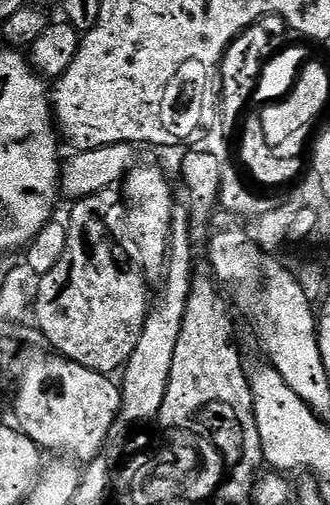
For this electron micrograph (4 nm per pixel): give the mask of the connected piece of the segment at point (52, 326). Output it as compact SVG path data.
M115 188L89 194L70 207L71 217L65 220L69 242L61 262L41 278L33 320L60 356L89 370L115 374L126 365L143 333L149 280L133 254L135 237L127 223L127 205Z

